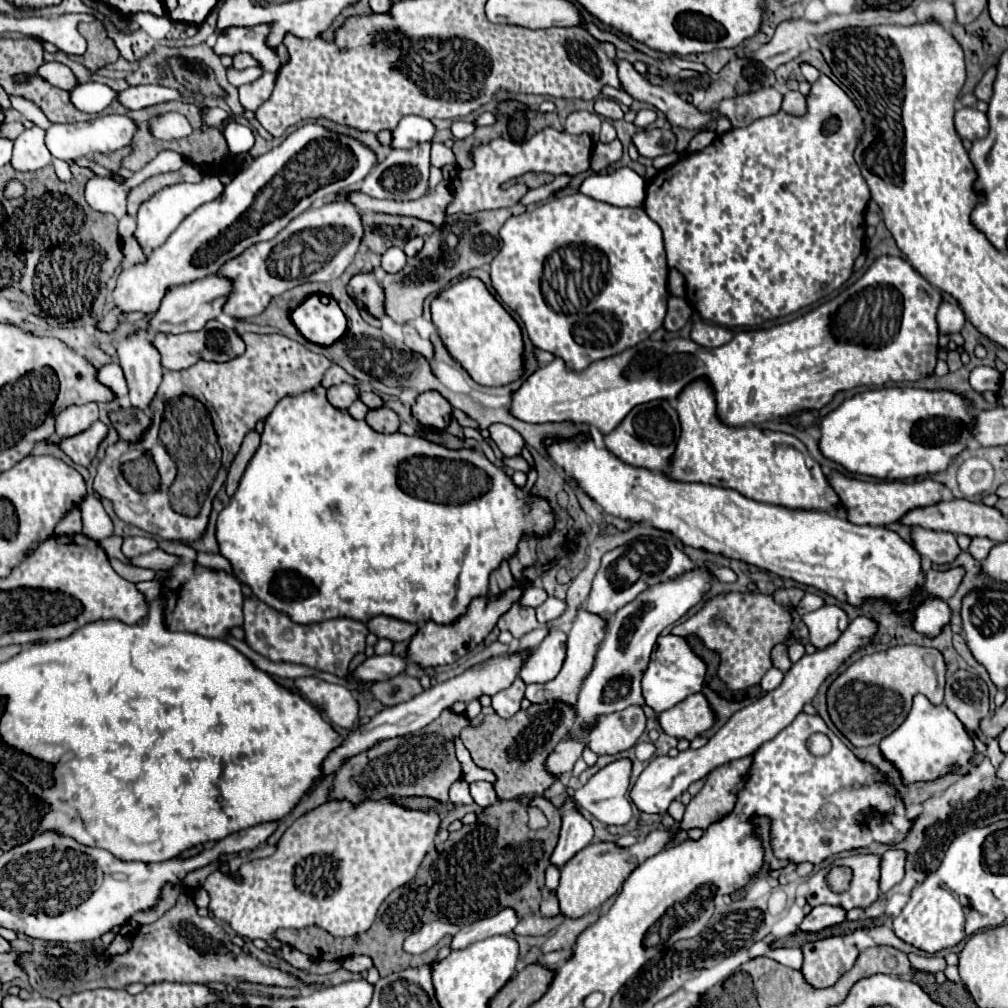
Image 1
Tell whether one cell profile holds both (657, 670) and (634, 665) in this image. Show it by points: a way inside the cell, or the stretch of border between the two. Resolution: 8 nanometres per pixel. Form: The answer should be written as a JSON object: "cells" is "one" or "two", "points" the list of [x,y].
{"cells":"two","points":[[659,715],[645,703],[642,696],[641,677],[645,667],[648,665],[656,640],[661,634]]}

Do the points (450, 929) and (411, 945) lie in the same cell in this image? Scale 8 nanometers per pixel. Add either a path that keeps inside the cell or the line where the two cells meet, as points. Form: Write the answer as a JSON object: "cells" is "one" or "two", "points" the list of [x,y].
{"cells":"one","points":[[437,934]]}

